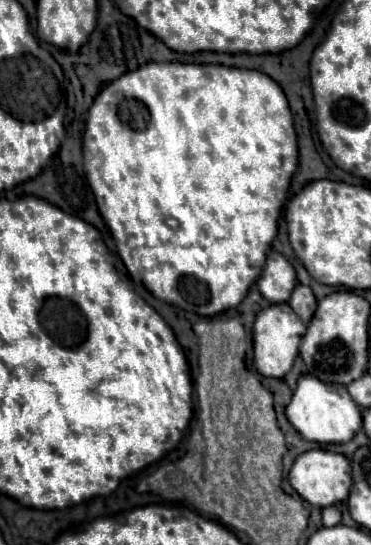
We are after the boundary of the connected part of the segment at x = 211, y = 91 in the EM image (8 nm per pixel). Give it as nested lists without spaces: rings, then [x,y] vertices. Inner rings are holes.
[[[151,61],[135,71],[129,71],[125,75],[121,75],[119,79],[111,81],[93,101],[91,109],[89,109],[89,115],[87,115],[87,127],[85,127],[85,133],[83,133],[83,163],[85,163],[85,175],[87,182],[91,185],[93,189],[93,195],[95,195],[95,201],[97,201],[97,207],[99,207],[99,213],[101,217],[105,219],[105,223],[109,225],[109,230],[115,240],[117,251],[127,267],[127,271],[131,279],[135,282],[143,284],[146,289],[149,289],[157,299],[161,301],[175,301],[171,305],[177,305],[185,311],[191,311],[191,313],[197,313],[197,315],[203,315],[203,317],[209,317],[209,315],[219,315],[231,307],[237,307],[241,303],[241,299],[245,297],[247,289],[251,287],[251,283],[259,277],[261,273],[261,267],[265,265],[265,255],[267,255],[267,249],[273,241],[273,237],[277,235],[277,219],[279,219],[283,208],[285,207],[287,201],[287,189],[291,185],[291,177],[295,173],[295,169],[298,167],[299,153],[298,153],[298,144],[297,144],[297,135],[295,129],[293,129],[293,117],[291,111],[289,111],[289,103],[283,95],[283,91],[279,89],[279,85],[275,85],[275,81],[265,75],[265,73],[259,73],[259,71],[251,71],[251,69],[239,69],[239,67],[225,67],[225,65],[195,65],[195,63],[157,63],[157,61]],[[125,99],[131,99],[127,103],[127,121],[121,117],[121,111],[119,111],[119,103],[125,101]],[[143,111],[147,113],[149,111],[149,121],[143,121]]]

